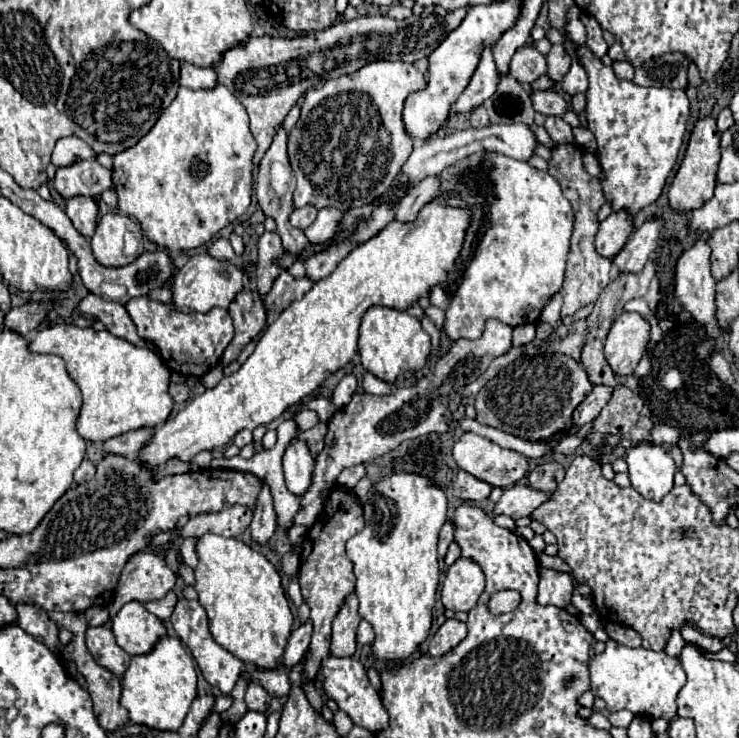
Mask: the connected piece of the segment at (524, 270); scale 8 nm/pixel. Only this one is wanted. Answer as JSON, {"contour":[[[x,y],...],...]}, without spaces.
{"contour":[[[488,153],[488,157],[494,163],[494,169],[490,173],[494,193],[494,203],[490,205],[492,221],[474,253],[474,259],[464,271],[462,283],[458,285],[458,291],[452,297],[450,307],[446,311],[444,331],[452,341],[462,337],[478,339],[482,335],[486,319],[490,317],[496,317],[508,323],[510,327],[536,323],[544,305],[548,303],[548,297],[558,293],[564,281],[566,255],[570,247],[570,235],[573,233],[574,212],[570,203],[564,199],[558,181],[552,175],[530,167],[526,161],[510,159],[498,153]]]}

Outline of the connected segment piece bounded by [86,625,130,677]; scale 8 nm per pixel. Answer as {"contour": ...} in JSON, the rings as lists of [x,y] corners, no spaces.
{"contour":[[[88,627],[86,631],[86,647],[92,653],[94,661],[102,667],[106,667],[108,671],[112,671],[114,675],[122,677],[124,671],[128,669],[130,663],[130,655],[118,647],[118,643],[114,641],[114,633],[108,627]]]}

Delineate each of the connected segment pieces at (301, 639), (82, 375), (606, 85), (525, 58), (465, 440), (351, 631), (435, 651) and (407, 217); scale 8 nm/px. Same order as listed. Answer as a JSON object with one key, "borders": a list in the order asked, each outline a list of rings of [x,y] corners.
{"borders":[[[[310,619],[304,625],[300,625],[298,629],[292,631],[292,635],[288,639],[288,645],[286,645],[286,651],[282,655],[282,661],[280,661],[286,669],[292,669],[302,659],[302,655],[308,649],[310,635],[312,635],[312,623],[310,623]]],[[[56,323],[38,331],[28,349],[36,353],[54,353],[64,359],[68,375],[82,391],[76,427],[86,441],[106,441],[126,431],[162,425],[172,411],[174,401],[168,395],[170,369],[154,351],[136,347],[110,331]]],[[[576,5],[566,13],[564,29],[568,39],[578,47],[574,53],[590,79],[590,87],[586,91],[586,127],[598,141],[596,157],[606,173],[606,181],[602,181],[604,195],[612,203],[614,211],[628,209],[636,215],[642,207],[660,197],[666,177],[676,163],[690,117],[688,97],[684,89],[638,87],[632,81],[616,79],[614,71],[604,67],[602,61],[586,47],[586,27],[580,21],[580,9]]],[[[520,47],[510,61],[510,75],[522,85],[530,85],[546,73],[546,57],[534,47]]],[[[464,433],[456,443],[454,443],[454,461],[458,463],[458,467],[462,467],[464,471],[472,473],[474,477],[486,481],[488,485],[492,487],[512,487],[514,483],[518,483],[526,471],[528,471],[528,461],[524,455],[516,453],[516,451],[510,451],[510,449],[504,449],[492,441],[488,441],[486,437],[480,437],[476,433]]],[[[352,591],[344,599],[344,603],[342,603],[342,607],[340,607],[334,623],[332,623],[330,653],[334,657],[352,657],[354,655],[354,651],[356,651],[356,627],[358,627],[358,623],[360,623],[358,597]]],[[[446,619],[446,623],[432,637],[428,655],[440,657],[440,655],[448,653],[452,647],[456,647],[464,637],[466,637],[466,623],[462,623],[458,619]]],[[[426,177],[422,179],[396,207],[396,219],[402,223],[414,221],[418,211],[438,195],[440,191],[440,177]]]]}

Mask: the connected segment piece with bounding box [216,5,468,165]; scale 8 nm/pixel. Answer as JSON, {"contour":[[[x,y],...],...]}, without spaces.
{"contour":[[[428,5],[420,17],[410,17],[402,23],[384,15],[358,17],[352,21],[340,21],[306,37],[250,37],[244,45],[226,51],[222,61],[216,65],[218,83],[226,85],[246,107],[250,117],[250,131],[258,143],[254,165],[258,165],[262,155],[268,151],[276,129],[282,127],[290,107],[308,89],[322,83],[324,73],[328,81],[352,73],[378,59],[414,63],[422,57],[428,57],[446,39],[446,35],[462,23],[466,13],[466,9],[446,11],[440,5]]]}

